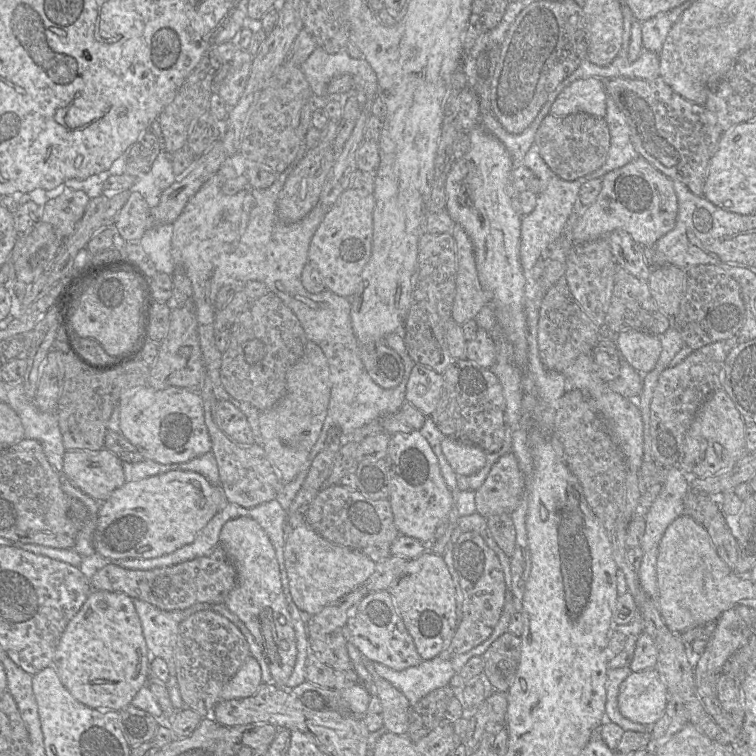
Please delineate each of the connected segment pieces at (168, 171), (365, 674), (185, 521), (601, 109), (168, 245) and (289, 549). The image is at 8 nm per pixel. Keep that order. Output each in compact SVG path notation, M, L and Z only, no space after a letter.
M161 150L151 170L135 177L135 183L129 191L139 192L150 208L156 207L163 191L177 180L172 171L171 155Z
M347 641L346 648L358 681L379 698L383 714L383 727L396 735L407 735L410 704L407 698L388 681L381 678L361 652Z
M172 470L142 480L126 482L122 487L116 489L104 502L101 503L96 529L94 532L94 546L96 553L100 554L112 563L117 563L123 559L151 559L171 554L181 547L192 543L199 532L223 508L225 503L227 502L221 487L214 486L203 475L193 471Z
M597 77L578 79L567 86L556 98L550 114L566 117L585 113L605 118L607 93L603 80Z
M173 224L151 225L139 240L159 273L172 275L175 270L172 257L172 235Z
M286 518L286 537L285 537L285 545L284 545L284 563L285 568L287 572L288 577L288 584L289 584L289 591L291 594L291 598L294 602L294 604L297 606L297 608L304 614L308 616L312 616L316 613L318 613L322 608L325 606L328 606L341 597L345 596L346 594L353 591L355 588L357 588L360 585L364 585L367 579L371 576L371 574L374 571L375 563L366 555L364 555L361 552L354 551L352 549L344 548L335 544L332 544L331 542L323 539L320 537L306 522L303 522L301 525L295 527L294 529L287 529L287 518Z

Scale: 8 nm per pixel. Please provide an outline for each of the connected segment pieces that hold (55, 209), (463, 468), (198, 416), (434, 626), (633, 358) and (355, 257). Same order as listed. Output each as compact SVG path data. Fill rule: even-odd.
M65 188L61 195L42 207L41 221L51 224L62 238L66 238L83 217L89 201L84 191Z
M444 436L442 452L457 475L469 476L479 472L486 464L487 453L479 446Z
M150 386L131 389L124 392L119 400L119 427L120 433L141 453L145 460L155 461L160 464L184 463L202 454L211 451L211 440L204 420L203 401L199 393L181 387L168 387L163 390L156 390Z
M430 551L407 561L388 590L395 609L423 660L431 660L449 645L457 627L455 588L441 555Z
M630 329L614 335L621 356L640 373L652 371L661 354L661 342L656 335Z
M347 188L325 213L310 241L308 262L318 269L325 288L339 296L352 296L360 283L372 249L374 207L373 193L360 196L354 188Z

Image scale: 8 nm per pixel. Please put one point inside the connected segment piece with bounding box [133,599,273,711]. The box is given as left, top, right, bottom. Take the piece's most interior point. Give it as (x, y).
(160, 628)

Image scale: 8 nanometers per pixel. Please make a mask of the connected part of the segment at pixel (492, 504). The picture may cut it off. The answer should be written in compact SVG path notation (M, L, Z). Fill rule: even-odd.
M506 453L496 461L483 485L475 491L476 513L486 519L493 515L510 515L527 484L528 480L514 453Z

